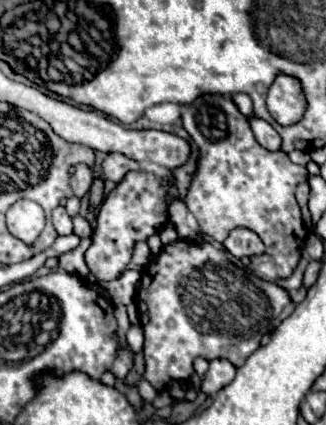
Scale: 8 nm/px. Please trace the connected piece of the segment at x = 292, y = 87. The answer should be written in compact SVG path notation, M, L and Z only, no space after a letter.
M279 75L277 81L271 85L269 103L267 103L269 113L275 117L275 121L281 125L297 123L303 117L305 105L307 103L299 81L287 75Z

